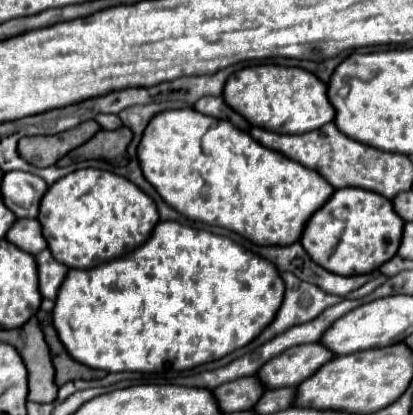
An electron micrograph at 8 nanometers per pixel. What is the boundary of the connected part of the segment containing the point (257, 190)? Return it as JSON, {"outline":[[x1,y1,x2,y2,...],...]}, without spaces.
{"outline":[[187,107,163,111,151,119,139,145,139,161,145,179,181,215,235,231,255,245,297,243,309,217,335,193,319,173,287,159,279,151,263,147,249,133,239,131,229,121,207,117]]}

